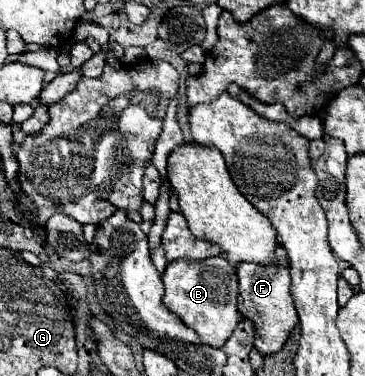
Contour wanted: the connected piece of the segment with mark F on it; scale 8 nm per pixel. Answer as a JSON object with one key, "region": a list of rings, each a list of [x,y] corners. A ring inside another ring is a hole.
{"region":[[[278,248],[278,264],[276,266],[256,266],[256,264],[240,264],[238,266],[238,308],[240,314],[250,318],[256,326],[256,342],[254,346],[258,348],[258,352],[266,354],[274,354],[278,352],[284,342],[288,340],[292,328],[296,326],[298,318],[296,318],[296,308],[292,302],[292,294],[290,294],[290,274],[288,274],[288,258],[286,258],[286,250]]]}

